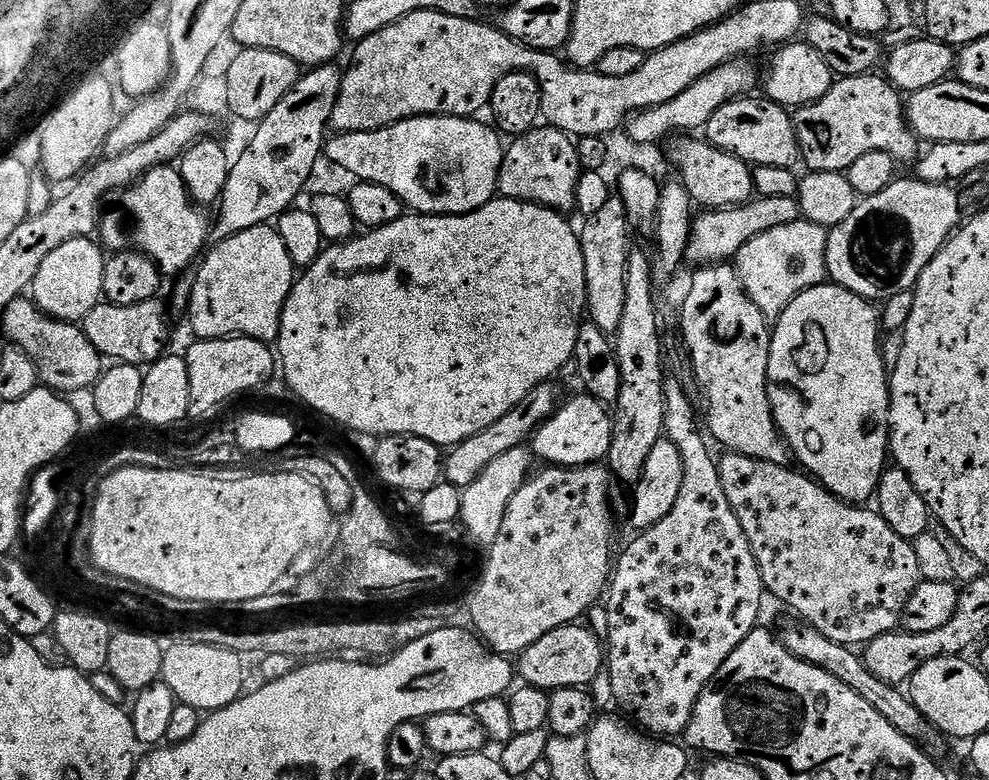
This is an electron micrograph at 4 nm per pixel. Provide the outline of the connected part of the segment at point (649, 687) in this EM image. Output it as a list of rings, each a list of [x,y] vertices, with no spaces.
[[[665,379],[664,382],[664,436],[674,446],[678,446],[678,454],[682,454],[682,491],[678,494],[678,502],[674,502],[674,510],[662,518],[654,526],[643,529],[628,544],[628,549],[624,553],[619,553],[614,564],[614,571],[610,576],[610,583],[606,589],[606,601],[608,600],[608,640],[606,636],[606,677],[608,684],[612,687],[612,694],[617,704],[626,712],[624,713],[631,721],[634,721],[643,731],[658,738],[672,738],[681,735],[689,724],[693,716],[693,708],[701,696],[702,690],[718,674],[722,662],[734,654],[751,632],[761,623],[760,611],[764,608],[766,601],[766,589],[762,582],[762,574],[758,570],[758,562],[750,550],[750,542],[742,530],[742,522],[738,522],[738,514],[734,514],[734,506],[730,506],[730,498],[726,498],[726,489],[722,486],[720,477],[720,465],[717,457],[712,457],[712,452],[708,449],[710,440],[702,431],[702,424],[696,421],[696,408],[692,405],[692,400],[688,397],[688,392],[684,389],[684,384],[680,380]]]

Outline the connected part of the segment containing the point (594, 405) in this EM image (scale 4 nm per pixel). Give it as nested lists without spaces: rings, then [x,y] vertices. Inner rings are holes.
[[[587,394],[572,396],[563,401],[556,413],[541,424],[533,436],[530,446],[533,453],[548,466],[562,468],[584,468],[588,464],[607,461],[612,441],[613,413],[601,401]]]

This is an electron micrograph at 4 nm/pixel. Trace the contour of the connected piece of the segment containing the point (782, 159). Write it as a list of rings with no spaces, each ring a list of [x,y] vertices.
[[[756,98],[732,100],[726,106],[714,110],[714,118],[710,118],[706,126],[708,143],[724,152],[733,152],[750,166],[792,168],[795,160],[801,159],[793,113],[770,99],[752,99]]]

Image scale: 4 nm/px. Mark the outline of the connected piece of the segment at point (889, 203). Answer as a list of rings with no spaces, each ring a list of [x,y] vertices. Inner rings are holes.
[[[897,178],[892,181],[890,186],[886,186],[886,190],[882,190],[873,196],[863,197],[863,199],[857,203],[856,209],[850,214],[850,218],[846,218],[846,222],[842,222],[837,228],[831,229],[828,233],[828,245],[826,246],[827,279],[833,284],[840,284],[846,290],[858,294],[863,300],[869,302],[883,302],[889,300],[894,294],[913,291],[918,282],[918,278],[922,274],[922,270],[926,270],[928,263],[939,254],[941,246],[946,243],[949,236],[951,236],[962,223],[962,217],[960,217],[960,196],[952,188],[955,187],[953,187],[951,183],[928,184],[926,181],[917,178],[910,178],[910,180]]]

